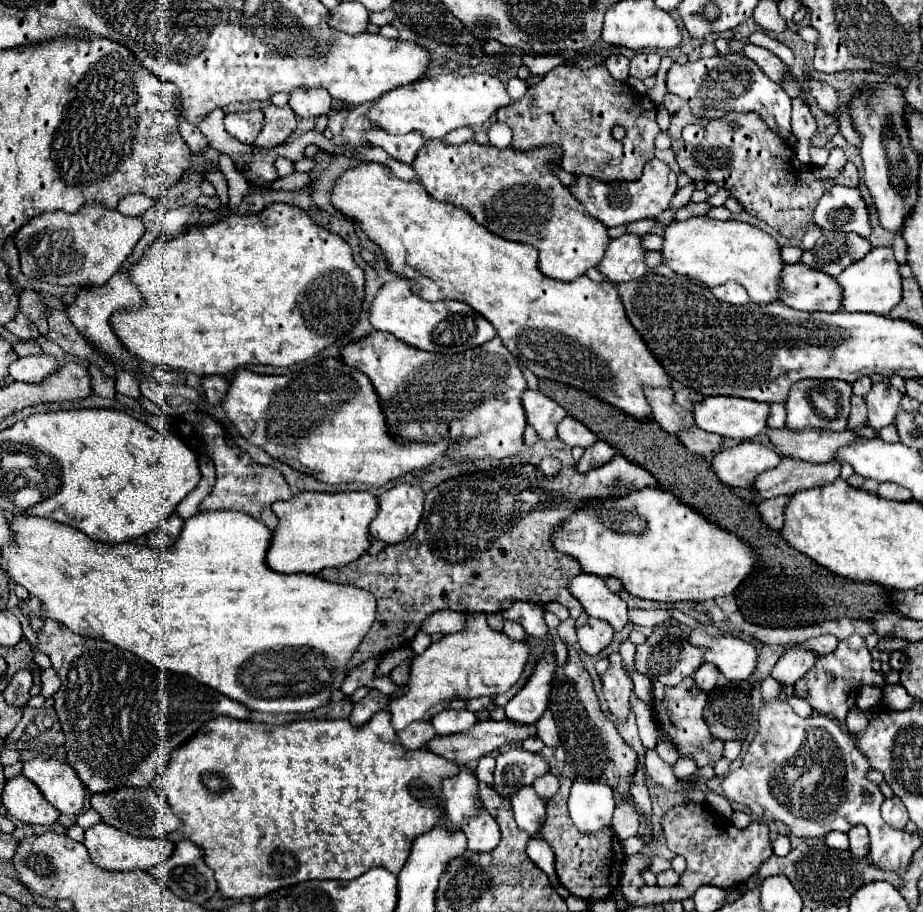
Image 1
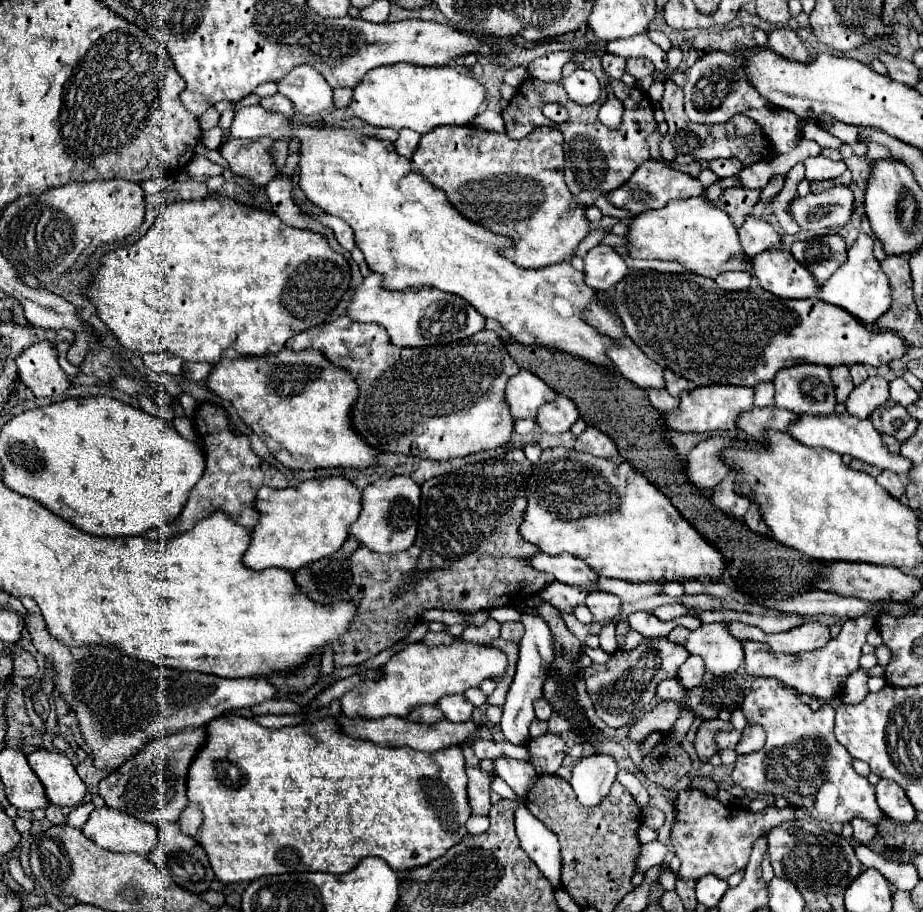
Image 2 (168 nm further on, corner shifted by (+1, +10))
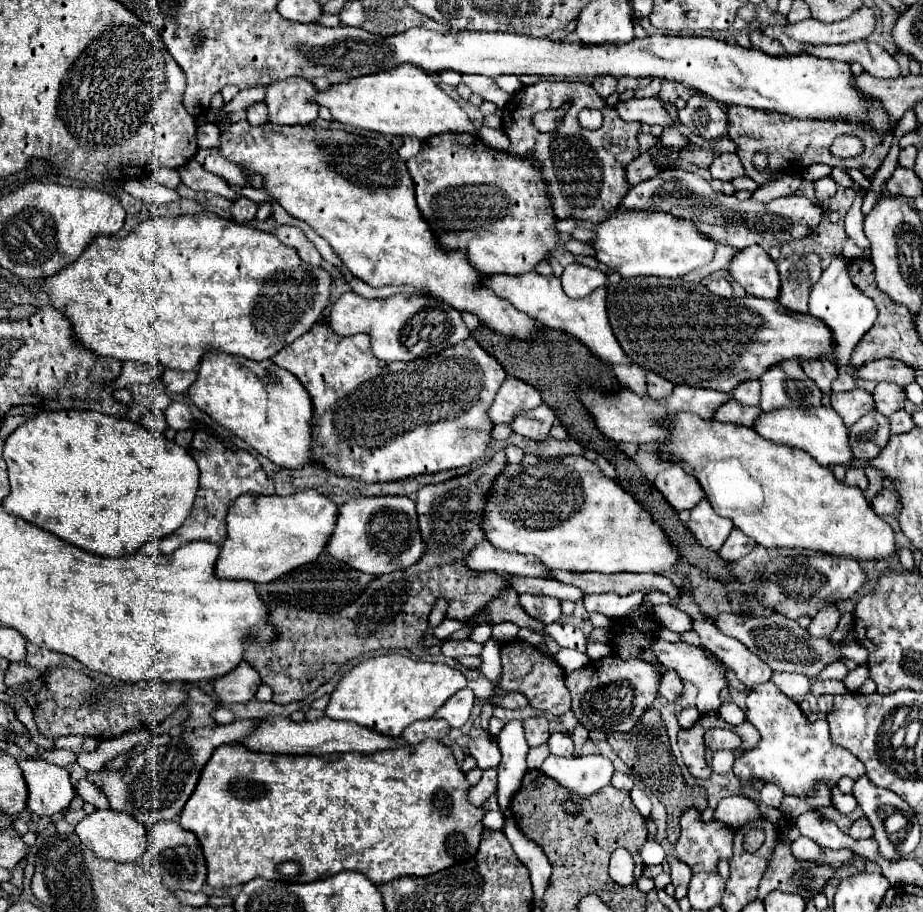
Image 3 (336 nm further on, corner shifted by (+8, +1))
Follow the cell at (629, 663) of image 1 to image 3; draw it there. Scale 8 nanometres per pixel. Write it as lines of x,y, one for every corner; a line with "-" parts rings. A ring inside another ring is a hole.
656,639
650,645
650,651
656,655
656,659
666,667
666,669
674,669
682,679
692,681
698,687
698,697
696,697
696,709
700,715
710,715
710,713
718,713
720,707
720,691
724,687
728,687
728,667
722,665
722,661
718,661
714,655
706,655
704,647
696,647
696,645
688,645
688,643
666,643

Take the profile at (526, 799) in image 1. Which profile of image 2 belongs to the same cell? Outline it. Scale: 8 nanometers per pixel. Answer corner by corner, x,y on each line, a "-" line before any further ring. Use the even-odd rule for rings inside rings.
507,756
497,758
493,764
495,764
495,772
517,792
519,802
525,802
525,788
529,788
529,780
537,776
535,768
529,762
513,760

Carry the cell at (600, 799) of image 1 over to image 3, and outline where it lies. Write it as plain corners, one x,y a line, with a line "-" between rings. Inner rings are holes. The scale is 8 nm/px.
604,755
586,757
546,757
542,771
578,797
590,797
610,785
612,761

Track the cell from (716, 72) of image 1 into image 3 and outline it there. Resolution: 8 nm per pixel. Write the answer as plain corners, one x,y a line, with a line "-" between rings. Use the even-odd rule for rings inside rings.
694,93
686,107
680,109
680,123
686,125
694,135
716,139
728,125
726,107
722,107
712,97
706,97
704,93

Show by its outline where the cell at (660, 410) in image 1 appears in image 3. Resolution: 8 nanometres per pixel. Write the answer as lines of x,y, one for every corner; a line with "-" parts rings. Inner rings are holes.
536,271
532,273
522,273
522,275
490,275
486,281
488,287
496,291
496,295
508,299
516,309
532,315
536,321
544,323
550,329
558,329
562,333
570,333
572,337
578,337
592,353
598,353
602,361
608,365
624,365
632,363
622,347
618,345
618,339
614,337
610,323
608,323
608,313
606,313
606,289
598,287
592,291
588,297
576,300
569,298
563,291
561,281
553,274
550,276
540,275

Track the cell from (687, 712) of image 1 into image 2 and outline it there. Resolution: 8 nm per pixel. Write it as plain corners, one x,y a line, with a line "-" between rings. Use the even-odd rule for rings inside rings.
705,720
697,732
695,738
695,750
701,762
707,762
715,752
715,732
717,730
731,730
731,722
723,722
723,720

